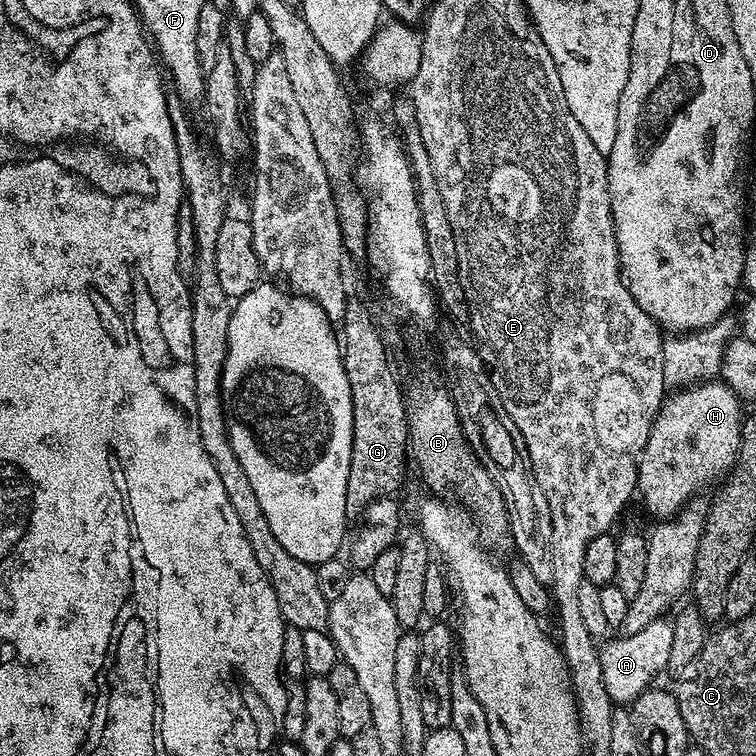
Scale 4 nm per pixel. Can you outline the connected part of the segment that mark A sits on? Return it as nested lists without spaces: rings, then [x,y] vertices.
[[[659,618],[651,620],[645,628],[638,631],[638,634],[620,636],[615,639],[609,639],[607,641],[609,644],[605,648],[603,645],[598,652],[602,666],[602,682],[606,686],[606,694],[610,694],[613,705],[628,706],[642,693],[648,691],[650,685],[655,681],[652,679],[660,671],[668,668],[672,625],[667,619]]]

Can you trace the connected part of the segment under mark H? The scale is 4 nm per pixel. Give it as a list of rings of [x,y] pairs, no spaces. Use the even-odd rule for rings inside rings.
[[[701,382],[691,386],[681,387],[679,390],[673,391],[671,395],[665,399],[664,403],[660,406],[660,413],[656,416],[656,420],[652,424],[650,438],[646,438],[646,446],[642,450],[640,459],[636,461],[635,491],[638,493],[638,500],[640,496],[641,502],[644,503],[645,510],[648,511],[650,515],[656,516],[652,518],[671,518],[675,516],[689,500],[693,499],[697,494],[703,493],[700,491],[702,491],[711,480],[718,479],[717,481],[719,481],[721,477],[735,465],[736,458],[740,454],[740,429],[742,427],[742,412],[740,416],[740,408],[742,408],[742,402],[731,392],[728,385],[723,382]]]

